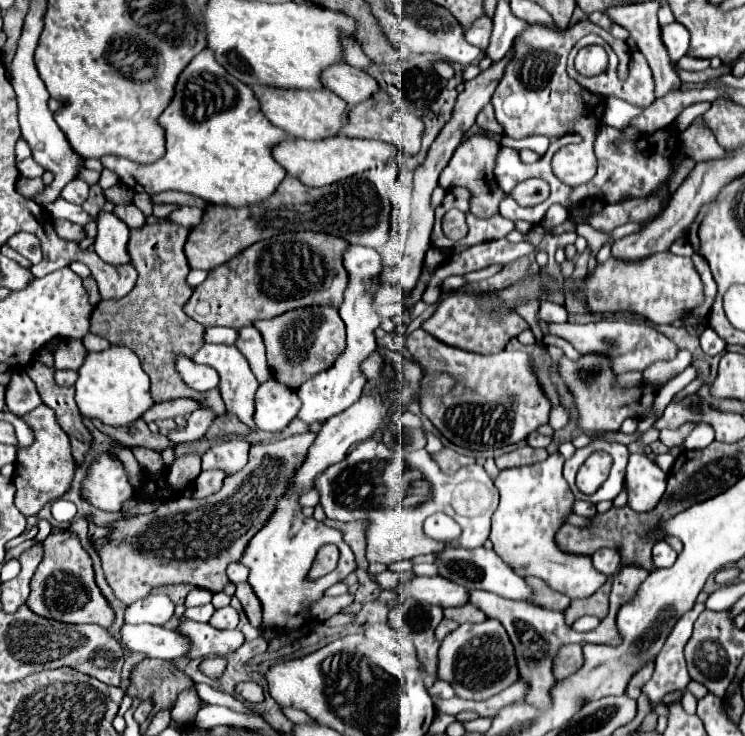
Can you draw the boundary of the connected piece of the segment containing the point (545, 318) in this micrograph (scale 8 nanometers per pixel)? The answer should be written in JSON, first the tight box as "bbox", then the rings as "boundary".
{"bbox":[536,300,568,324],"boundary":[[[550,300],[540,302],[538,314],[536,314],[536,318],[538,318],[540,324],[542,322],[564,322],[566,316],[568,316],[566,308],[560,306],[560,304],[556,304],[556,302],[550,302]]]}

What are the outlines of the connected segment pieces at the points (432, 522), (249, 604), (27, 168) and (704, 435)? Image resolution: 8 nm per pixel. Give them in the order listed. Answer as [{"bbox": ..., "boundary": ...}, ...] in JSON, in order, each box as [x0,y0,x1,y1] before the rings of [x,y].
[{"bbox":[424,514,460,540],"boundary":[[[432,514],[430,518],[426,518],[424,522],[424,530],[428,536],[436,538],[436,540],[452,540],[460,534],[460,526],[446,514]]]},{"bbox":[234,582,260,628],"boundary":[[[238,582],[234,596],[240,600],[240,604],[242,604],[242,608],[244,608],[250,624],[254,628],[258,628],[260,626],[260,602],[258,602],[252,586],[248,582]]]},{"bbox":[18,158,44,178],"boundary":[[[32,158],[22,160],[22,162],[18,164],[18,170],[20,170],[20,174],[22,174],[24,178],[42,178],[42,174],[44,174],[44,168],[38,166],[36,162],[32,162]]]},{"bbox":[684,422,714,450],"boundary":[[[696,422],[692,432],[684,438],[684,448],[688,450],[702,450],[714,440],[714,430],[706,422]]]}]

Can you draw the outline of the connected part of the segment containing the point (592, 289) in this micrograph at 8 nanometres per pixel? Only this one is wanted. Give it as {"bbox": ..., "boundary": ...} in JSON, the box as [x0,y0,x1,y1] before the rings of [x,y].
{"bbox":[572,252,704,324],"boundary":[[[658,252],[632,262],[610,256],[606,262],[596,264],[596,268],[578,282],[572,294],[586,304],[590,314],[632,312],[648,318],[652,324],[672,324],[704,300],[702,282],[692,260],[672,252]]]}

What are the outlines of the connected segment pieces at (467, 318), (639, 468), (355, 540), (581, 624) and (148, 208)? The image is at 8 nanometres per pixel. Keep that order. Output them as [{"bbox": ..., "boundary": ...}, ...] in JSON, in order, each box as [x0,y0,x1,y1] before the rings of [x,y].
[{"bbox":[422,294,520,354],"boundary":[[[452,294],[446,300],[442,300],[436,308],[436,312],[422,324],[422,328],[430,334],[438,334],[438,340],[448,344],[448,346],[456,346],[460,350],[466,352],[474,352],[474,354],[498,354],[504,350],[504,346],[508,344],[508,340],[512,336],[520,334],[520,316],[508,316],[504,320],[492,320],[488,318],[488,314],[484,314],[478,308],[478,298],[482,298],[484,294]]]},{"bbox":[626,454,666,512],"boundary":[[[630,454],[626,466],[628,506],[634,512],[648,512],[660,502],[666,490],[666,474],[646,454]]]},{"bbox":[324,520,368,570],"boundary":[[[324,520],[324,524],[342,532],[346,544],[356,554],[358,566],[362,570],[366,570],[368,568],[368,560],[366,560],[366,532],[364,532],[366,524],[364,522],[334,522],[334,520]]]},{"bbox":[572,616,600,632],"boundary":[[[584,616],[584,618],[578,618],[572,624],[572,628],[576,628],[578,632],[588,632],[588,630],[598,628],[598,624],[600,624],[600,618],[596,618],[596,616]]]},{"bbox":[132,192,152,216],"boundary":[[[140,192],[140,194],[134,194],[132,204],[134,204],[136,208],[140,208],[144,216],[152,216],[152,200],[150,200],[148,194],[142,194],[142,192]]]}]

